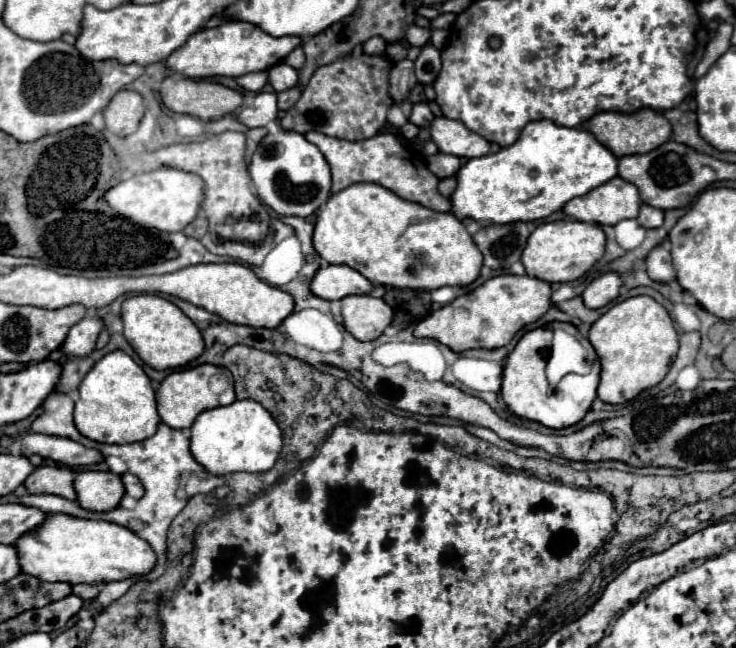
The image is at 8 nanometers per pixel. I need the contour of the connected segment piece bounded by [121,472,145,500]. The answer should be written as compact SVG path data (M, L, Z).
M123 474L121 476L123 478L123 484L125 484L125 492L131 496L131 498L135 498L135 500L139 500L143 494L145 494L145 490L143 490L143 484L139 482L139 478L137 476L133 476L133 474Z

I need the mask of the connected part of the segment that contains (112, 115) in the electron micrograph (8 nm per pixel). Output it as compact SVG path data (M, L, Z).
M133 90L117 92L111 98L111 102L107 104L107 108L103 110L105 126L115 136L133 134L143 118L143 114L145 114L143 98L141 98L141 94L137 94Z

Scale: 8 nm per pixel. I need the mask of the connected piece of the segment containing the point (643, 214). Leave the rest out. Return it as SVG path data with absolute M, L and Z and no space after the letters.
M641 206L637 222L643 228L659 228L659 226L663 226L663 212L653 206Z

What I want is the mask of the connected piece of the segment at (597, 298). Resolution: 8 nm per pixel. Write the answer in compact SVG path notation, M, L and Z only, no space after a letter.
M607 272L595 278L583 292L583 304L587 308L603 308L619 296L621 276L617 272Z

